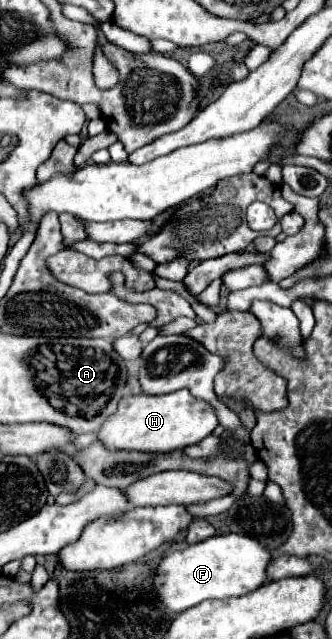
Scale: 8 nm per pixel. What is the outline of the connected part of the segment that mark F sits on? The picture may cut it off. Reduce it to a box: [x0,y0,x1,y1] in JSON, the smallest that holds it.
[154,533,272,613]

